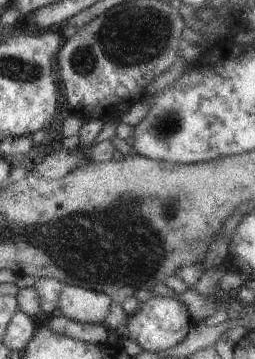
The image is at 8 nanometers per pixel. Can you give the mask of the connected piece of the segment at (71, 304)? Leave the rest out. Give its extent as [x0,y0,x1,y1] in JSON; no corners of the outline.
[55,284,111,323]

